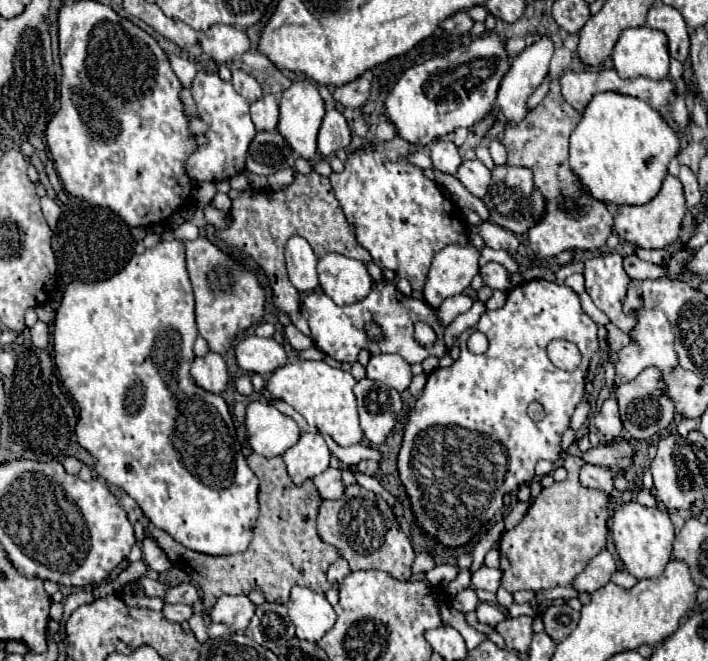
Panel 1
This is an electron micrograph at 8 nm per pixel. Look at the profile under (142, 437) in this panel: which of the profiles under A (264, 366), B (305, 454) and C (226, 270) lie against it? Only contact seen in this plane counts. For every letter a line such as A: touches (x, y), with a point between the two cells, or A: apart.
A: apart
B: apart
C: touches (191, 287)

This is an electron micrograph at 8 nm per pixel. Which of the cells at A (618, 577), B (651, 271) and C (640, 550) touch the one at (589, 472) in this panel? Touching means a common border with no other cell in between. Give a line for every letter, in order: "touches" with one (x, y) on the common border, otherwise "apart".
A: apart
B: apart
C: apart

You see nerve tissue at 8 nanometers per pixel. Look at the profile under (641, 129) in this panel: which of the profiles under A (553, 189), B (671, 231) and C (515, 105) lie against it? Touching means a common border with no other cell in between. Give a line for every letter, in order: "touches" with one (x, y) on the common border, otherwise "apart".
A: touches (575, 172)
B: touches (649, 200)
C: apart

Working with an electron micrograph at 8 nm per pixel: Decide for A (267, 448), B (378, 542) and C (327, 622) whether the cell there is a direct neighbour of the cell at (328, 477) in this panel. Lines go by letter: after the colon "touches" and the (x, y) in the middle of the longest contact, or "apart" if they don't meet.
A: apart
B: touches (336, 498)
C: apart

